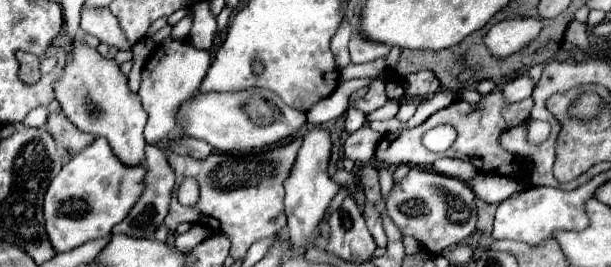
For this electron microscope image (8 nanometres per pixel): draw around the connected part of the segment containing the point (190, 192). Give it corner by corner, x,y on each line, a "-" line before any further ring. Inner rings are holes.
186,178
177,191
178,201
182,205
194,205
199,198
199,187
196,180

